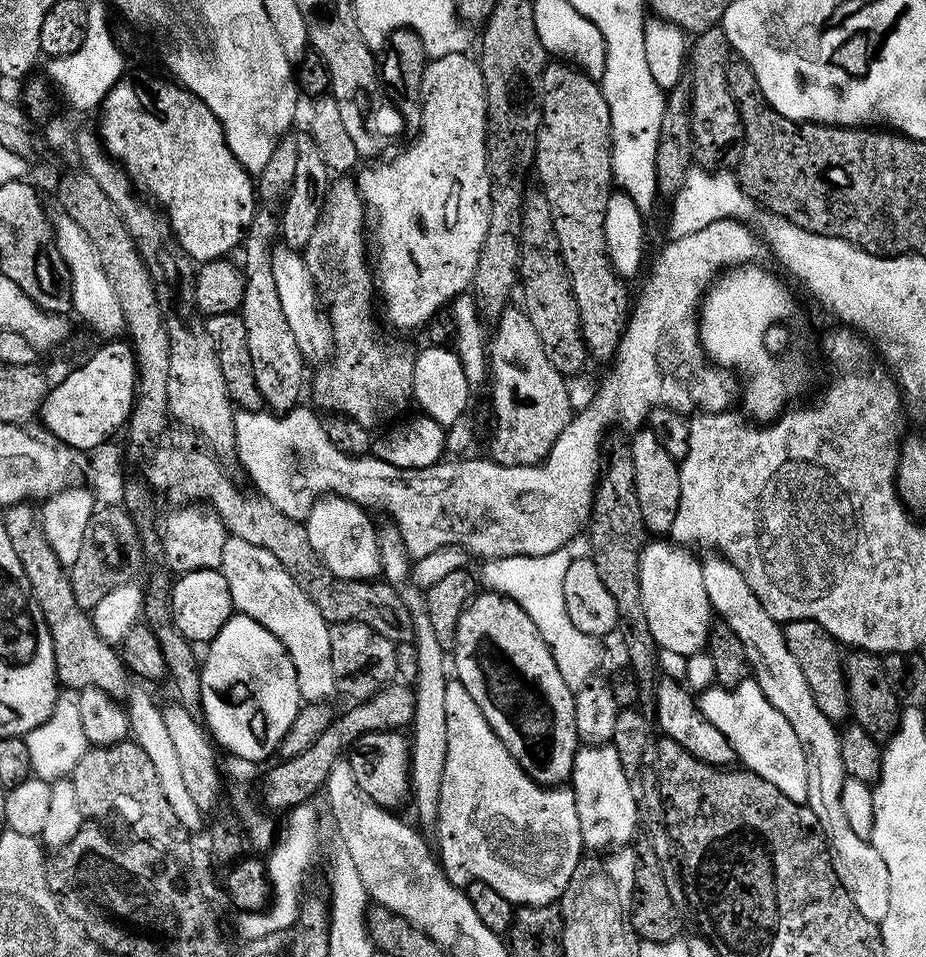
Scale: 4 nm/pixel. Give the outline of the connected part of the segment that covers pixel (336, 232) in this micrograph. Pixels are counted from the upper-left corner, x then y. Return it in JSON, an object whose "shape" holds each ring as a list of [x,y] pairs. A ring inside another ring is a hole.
{"shape":[[[344,178],[341,184],[333,183],[329,187],[327,196],[324,199],[324,207],[321,210],[320,217],[318,218],[317,228],[314,230],[314,234],[310,237],[310,242],[306,243],[302,255],[306,266],[310,270],[310,274],[314,282],[316,283],[316,290],[320,294],[323,307],[326,309],[326,315],[328,317],[328,324],[332,327],[332,355],[330,359],[319,365],[315,369],[316,377],[311,377],[310,388],[313,388],[312,396],[321,404],[324,408],[329,408],[327,411],[332,414],[343,414],[348,417],[349,420],[356,420],[364,428],[369,430],[375,429],[375,424],[387,425],[389,422],[395,421],[400,411],[403,410],[407,404],[413,403],[412,383],[414,382],[414,352],[413,349],[408,348],[395,348],[392,344],[383,344],[382,341],[376,337],[376,324],[372,321],[372,296],[374,300],[374,272],[370,267],[370,244],[364,241],[364,216],[366,220],[366,209],[364,207],[364,199],[360,197],[360,191],[357,190],[355,183],[351,179]]]}

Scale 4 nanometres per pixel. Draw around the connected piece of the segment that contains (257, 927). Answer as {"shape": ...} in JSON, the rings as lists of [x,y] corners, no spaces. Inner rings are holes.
{"shape":[[[313,803],[300,804],[291,809],[285,817],[286,824],[281,827],[280,836],[269,851],[266,858],[268,879],[272,884],[272,895],[266,909],[259,912],[243,912],[237,915],[236,928],[246,940],[260,940],[282,930],[289,931],[296,923],[300,909],[302,891],[312,860],[316,854],[318,840],[318,814]]]}

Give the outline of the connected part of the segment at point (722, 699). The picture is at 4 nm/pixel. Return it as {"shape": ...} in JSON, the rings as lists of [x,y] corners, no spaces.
{"shape":[[[755,679],[743,680],[737,688],[713,686],[703,689],[698,703],[704,717],[722,730],[747,771],[766,778],[766,782],[774,782],[774,786],[794,802],[802,804],[808,800],[808,757],[798,742],[798,734],[794,734],[790,722],[770,706]]]}

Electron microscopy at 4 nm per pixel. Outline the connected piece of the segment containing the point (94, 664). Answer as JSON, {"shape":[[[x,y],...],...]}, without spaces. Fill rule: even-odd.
{"shape":[[[28,502],[11,505],[3,513],[2,522],[6,526],[6,534],[10,534],[14,554],[18,554],[22,570],[26,570],[26,578],[50,630],[57,681],[65,689],[101,688],[107,696],[123,697],[128,691],[130,674],[121,653],[101,638],[92,624],[91,615],[75,601],[69,573],[66,566],[58,562],[54,550],[50,550],[50,542],[46,542],[44,531],[40,529],[37,509]]]}

